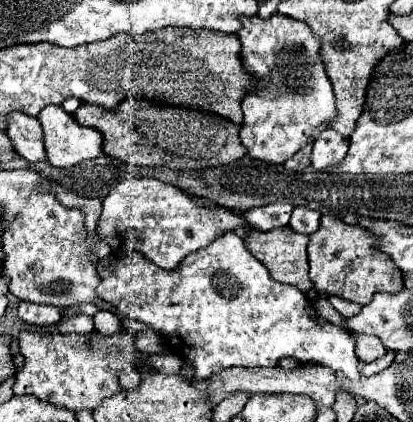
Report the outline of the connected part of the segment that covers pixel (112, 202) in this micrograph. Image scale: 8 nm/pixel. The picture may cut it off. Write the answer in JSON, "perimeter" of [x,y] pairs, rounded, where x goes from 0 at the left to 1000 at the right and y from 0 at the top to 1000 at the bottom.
{"perimeter":[[[332,417],[298,427],[249,474],[249,502],[240,517],[240,555],[288,602],[288,550],[293,573],[308,592],[346,597],[366,621],[390,635],[424,635],[443,607],[496,588],[521,559],[593,536],[593,521],[554,493],[496,493],[472,483],[453,455],[414,436],[395,436],[366,417]]]}

